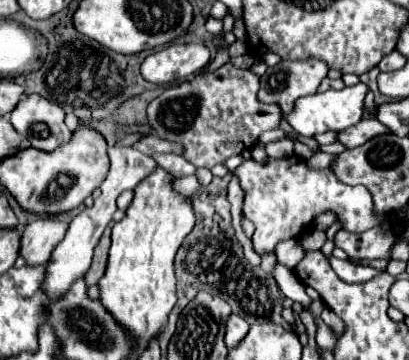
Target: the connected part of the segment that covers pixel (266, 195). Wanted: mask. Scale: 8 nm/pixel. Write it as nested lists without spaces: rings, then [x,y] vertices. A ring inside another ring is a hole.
[[[300,157],[286,159],[266,159],[262,163],[244,161],[234,175],[238,175],[242,189],[248,193],[244,201],[244,215],[256,227],[252,245],[256,253],[274,251],[276,243],[282,239],[298,237],[300,231],[310,227],[316,215],[324,211],[334,211],[338,221],[346,231],[362,233],[380,225],[386,217],[376,217],[372,209],[372,195],[364,187],[348,187],[340,183],[330,169],[308,169]]]

